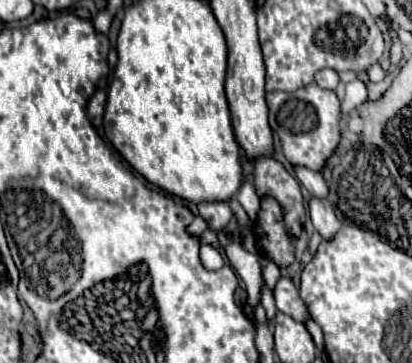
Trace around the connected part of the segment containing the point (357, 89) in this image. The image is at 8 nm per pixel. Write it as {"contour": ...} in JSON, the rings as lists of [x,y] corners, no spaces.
{"contour":[[[353,80],[347,84],[347,94],[345,100],[341,102],[341,118],[345,118],[353,108],[361,106],[367,96],[367,86],[361,80]]]}

